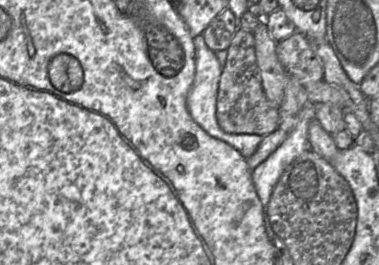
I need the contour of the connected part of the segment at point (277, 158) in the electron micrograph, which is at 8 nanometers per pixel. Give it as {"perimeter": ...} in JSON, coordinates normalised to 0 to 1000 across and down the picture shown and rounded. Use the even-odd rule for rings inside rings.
{"perimeter":[[[823,389],[805,396],[792,423],[778,487],[699,608],[662,649],[673,717],[694,781],[697,853],[712,909],[726,894],[704,823],[712,740],[752,634],[799,574],[823,570],[815,558],[813,483],[821,457],[834,449],[834,400]]]}

